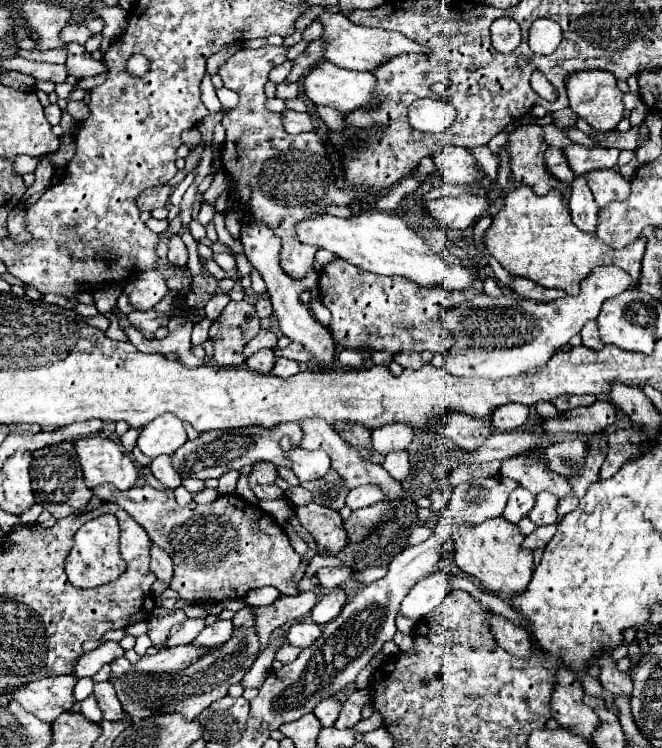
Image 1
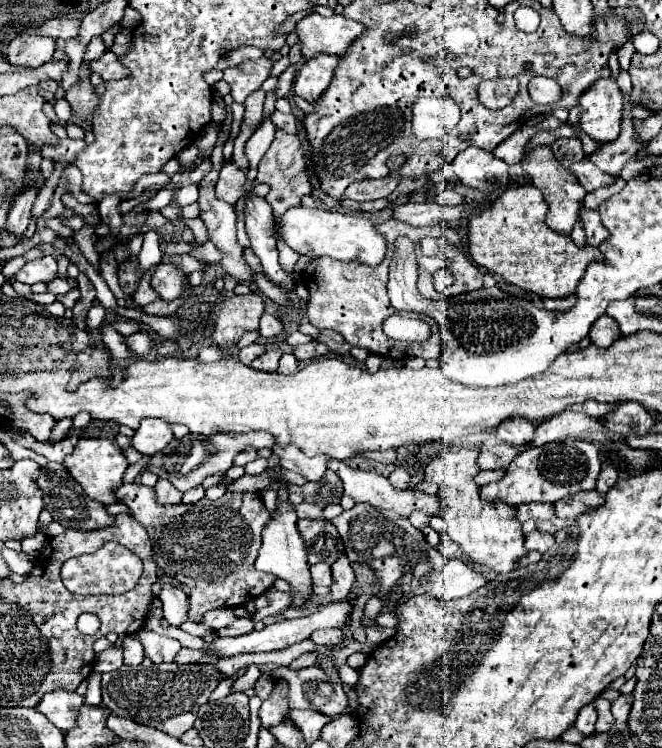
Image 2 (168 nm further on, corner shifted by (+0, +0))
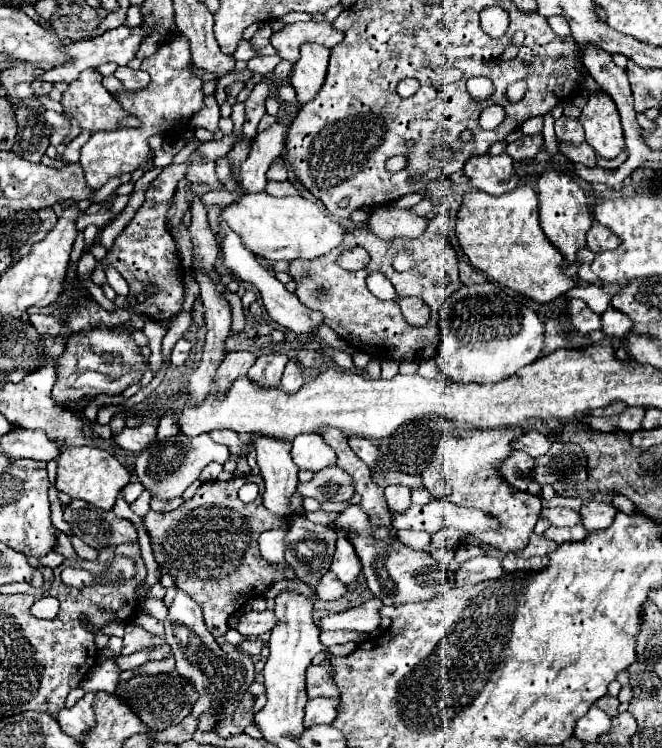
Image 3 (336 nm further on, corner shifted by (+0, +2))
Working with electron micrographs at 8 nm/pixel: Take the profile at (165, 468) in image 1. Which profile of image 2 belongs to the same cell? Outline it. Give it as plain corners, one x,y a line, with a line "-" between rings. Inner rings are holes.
159,479
157,485
155,485
155,495
157,495
157,501
161,501
161,505
177,505
181,503
181,491
177,491
169,481
165,479

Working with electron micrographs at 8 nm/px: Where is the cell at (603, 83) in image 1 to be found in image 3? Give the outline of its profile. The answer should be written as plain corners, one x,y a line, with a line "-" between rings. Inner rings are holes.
591,93
579,121
585,129
587,143
605,159
613,159
623,151
623,133
619,113
613,99
605,93

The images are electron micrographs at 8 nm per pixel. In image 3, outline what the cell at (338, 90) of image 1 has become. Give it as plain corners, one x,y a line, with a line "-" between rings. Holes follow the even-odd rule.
305,43
301,47
301,59
291,71
291,85
297,91
299,103
307,103
321,89
329,63
329,49
317,43

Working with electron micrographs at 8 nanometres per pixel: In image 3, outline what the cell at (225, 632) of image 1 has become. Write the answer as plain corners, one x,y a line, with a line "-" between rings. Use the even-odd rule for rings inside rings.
249,611
245,613
239,623
237,623
237,631
243,635
243,637
259,637
267,631
273,629
273,623
277,623
277,619
273,619
273,611
263,611
263,613
255,613
255,611

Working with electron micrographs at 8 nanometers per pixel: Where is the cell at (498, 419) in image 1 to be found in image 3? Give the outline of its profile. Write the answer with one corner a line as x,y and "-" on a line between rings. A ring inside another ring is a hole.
529,429
529,431
525,431
523,435
515,437
515,439
511,441
511,447
517,449
517,451
525,451
525,453
531,455
531,457
537,457
537,455
543,455
545,451
549,451
551,443
549,443
549,439
547,439
543,433
539,433
537,429

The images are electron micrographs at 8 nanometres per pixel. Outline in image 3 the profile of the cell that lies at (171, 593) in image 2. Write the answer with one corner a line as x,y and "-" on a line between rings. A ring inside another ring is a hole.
177,589
177,595
169,605
169,615
163,623
165,623
165,641
171,645
171,651
177,659
177,673
185,675
191,683
197,683
199,701
193,705
193,715
199,717
199,729
213,731
215,723
229,717
233,713
233,707
237,707
237,699
247,693
255,677
253,661
247,653
241,651
233,653
221,651
221,647
217,645
217,641
203,623
201,607
195,603
191,595
187,595
181,589

